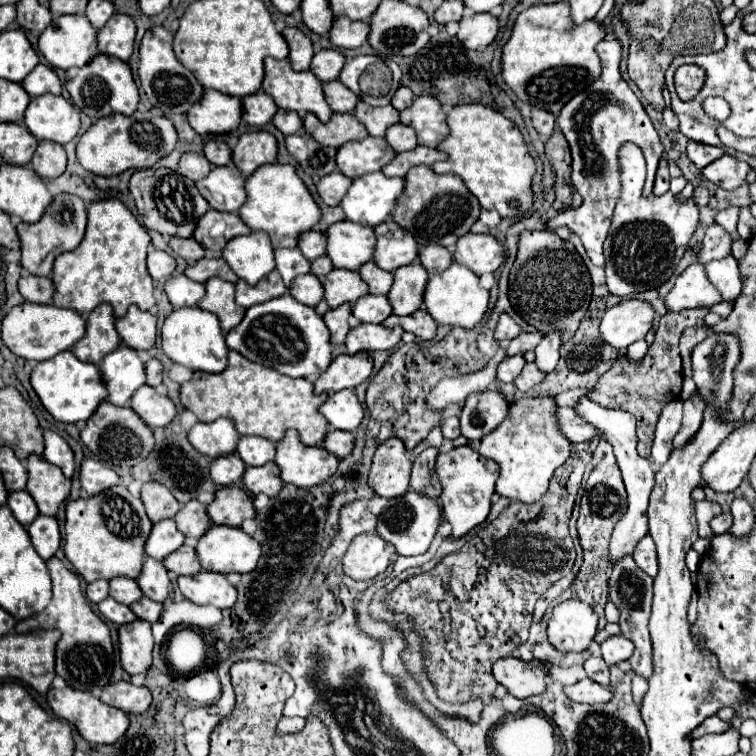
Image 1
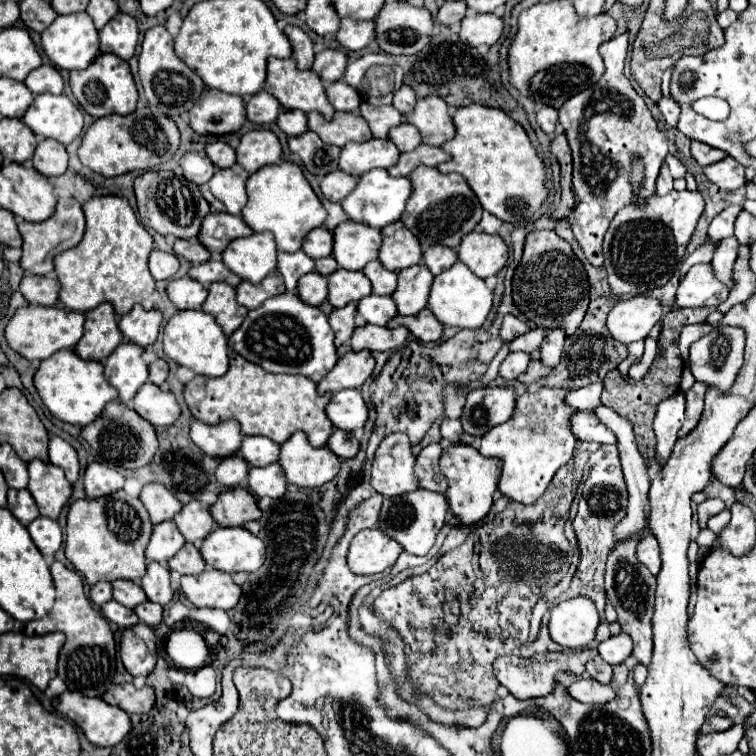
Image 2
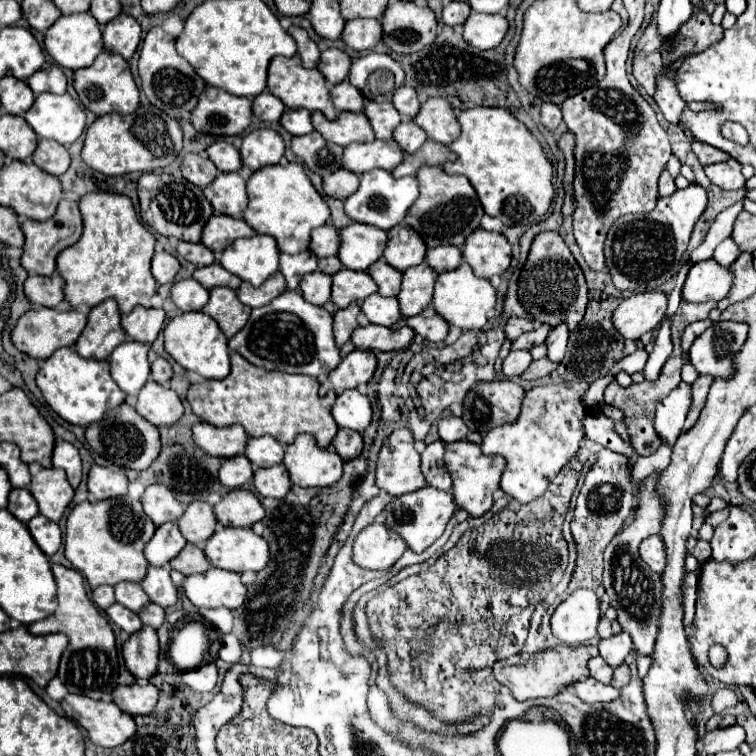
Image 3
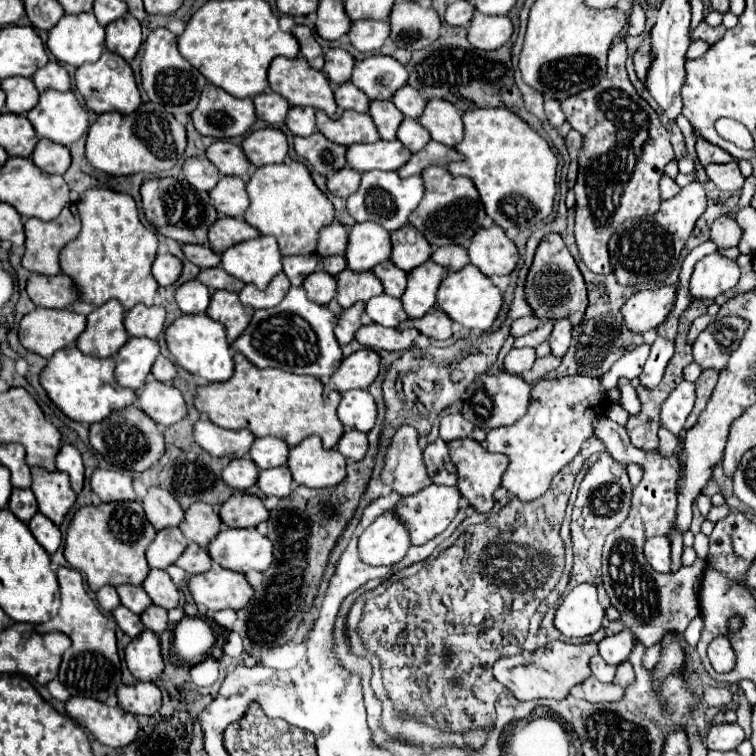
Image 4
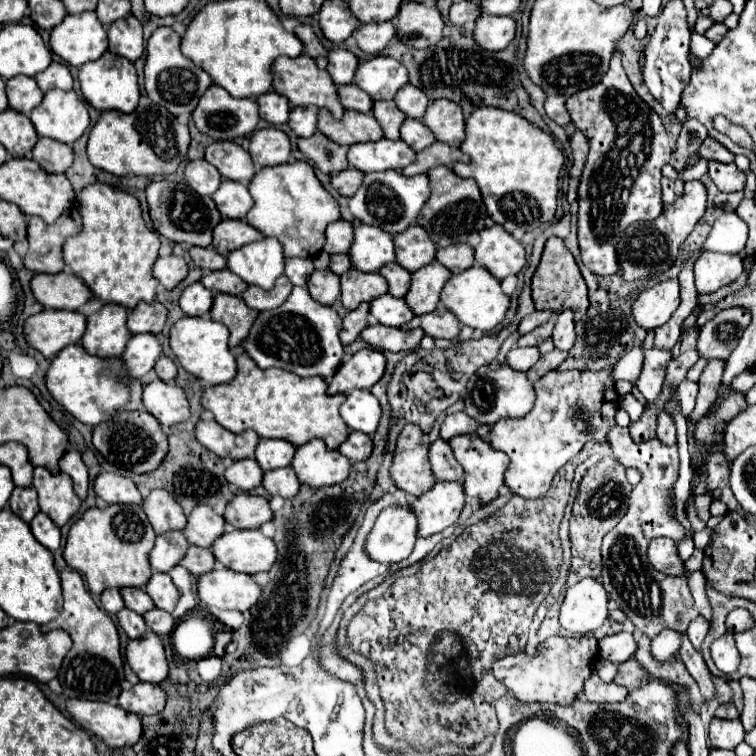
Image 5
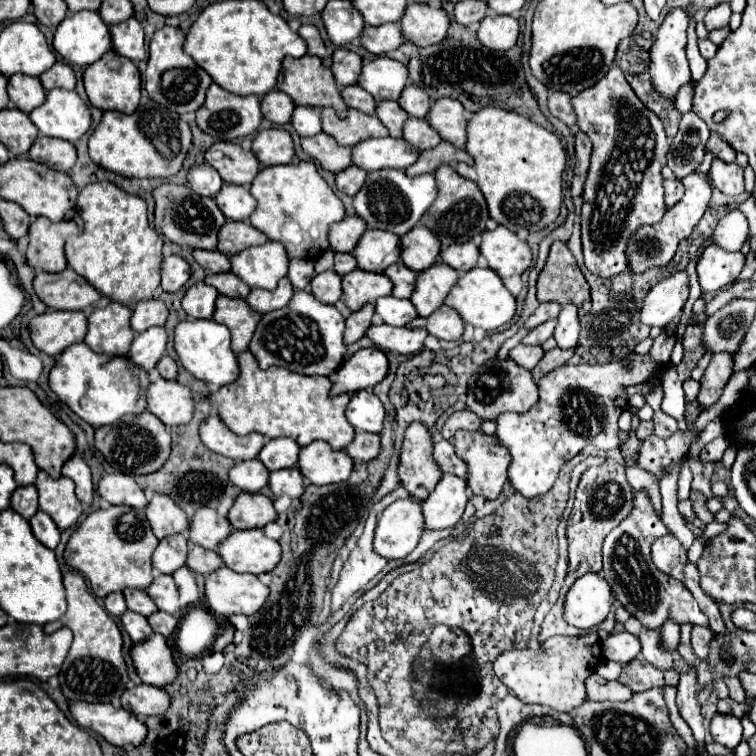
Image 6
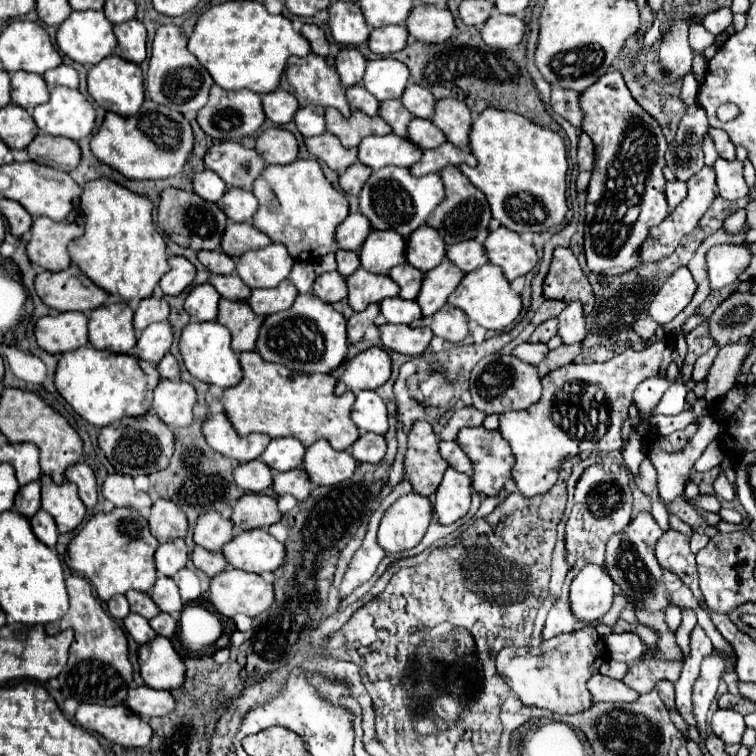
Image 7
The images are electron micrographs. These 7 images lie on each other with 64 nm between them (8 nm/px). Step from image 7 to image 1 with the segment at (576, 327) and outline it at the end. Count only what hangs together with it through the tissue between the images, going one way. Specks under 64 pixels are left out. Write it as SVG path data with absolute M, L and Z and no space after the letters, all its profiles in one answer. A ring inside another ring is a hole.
M550 332L542 338L542 342L536 346L536 364L544 372L552 372L560 358L560 346L562 338L560 332Z

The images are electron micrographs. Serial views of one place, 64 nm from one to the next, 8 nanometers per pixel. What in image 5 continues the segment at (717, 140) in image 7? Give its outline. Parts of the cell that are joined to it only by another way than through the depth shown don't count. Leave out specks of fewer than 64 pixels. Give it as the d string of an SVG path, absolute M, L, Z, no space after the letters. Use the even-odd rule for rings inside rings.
M710 136L702 142L700 146L700 156L702 158L708 158L708 160L718 160L718 162L734 162L734 154L728 152L722 144L716 144L716 140L712 140Z

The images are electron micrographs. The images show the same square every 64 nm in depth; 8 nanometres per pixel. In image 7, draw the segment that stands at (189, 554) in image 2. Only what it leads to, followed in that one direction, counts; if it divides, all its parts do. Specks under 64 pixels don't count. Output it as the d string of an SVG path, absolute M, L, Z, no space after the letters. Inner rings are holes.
M200 546L194 548L194 554L192 554L192 562L198 570L206 572L210 578L224 572L228 568L228 562L224 560L224 554L222 552L208 552Z

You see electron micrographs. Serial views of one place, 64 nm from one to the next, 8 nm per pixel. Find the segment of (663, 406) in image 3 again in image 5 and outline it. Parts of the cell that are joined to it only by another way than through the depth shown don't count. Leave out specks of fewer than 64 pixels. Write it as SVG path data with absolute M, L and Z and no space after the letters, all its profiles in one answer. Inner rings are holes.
M684 380L678 386L678 400L682 404L682 412L690 414L694 408L694 400L696 400L696 382Z

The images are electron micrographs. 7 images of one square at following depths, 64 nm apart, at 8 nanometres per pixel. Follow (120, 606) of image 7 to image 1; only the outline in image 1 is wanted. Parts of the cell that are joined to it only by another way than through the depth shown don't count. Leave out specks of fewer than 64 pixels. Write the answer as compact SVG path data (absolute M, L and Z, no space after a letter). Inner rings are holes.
M96 580L96 582L88 584L86 594L88 594L88 598L90 598L92 602L98 604L100 600L104 600L104 598L108 596L108 580Z

